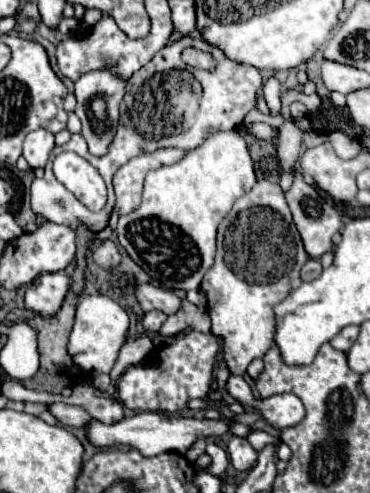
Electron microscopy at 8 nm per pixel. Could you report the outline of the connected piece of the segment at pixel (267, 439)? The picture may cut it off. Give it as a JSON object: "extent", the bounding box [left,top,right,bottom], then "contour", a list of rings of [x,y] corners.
{"extent":[247,431,279,451],"contour":[[[253,431],[249,437],[247,437],[247,441],[251,443],[251,447],[255,449],[255,451],[261,451],[267,443],[275,443],[275,445],[279,445],[279,439],[275,439],[275,437],[271,437],[269,433],[265,433],[265,431]]]}

